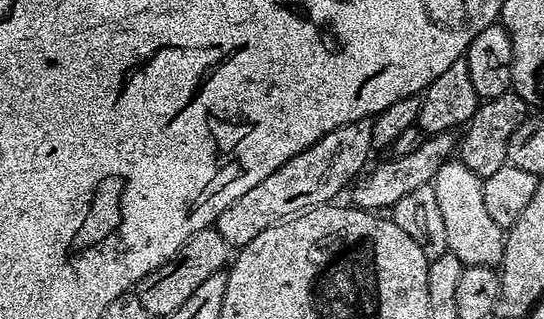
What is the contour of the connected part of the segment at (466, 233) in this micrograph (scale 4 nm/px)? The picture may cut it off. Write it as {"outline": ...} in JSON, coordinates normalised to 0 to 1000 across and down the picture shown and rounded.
{"outline":[[[824,505],[801,542],[794,605],[801,618],[801,643],[809,643],[822,790],[858,837],[914,840],[930,777],[926,715],[904,693],[904,677],[890,646],[890,592],[879,549],[847,505]]]}

